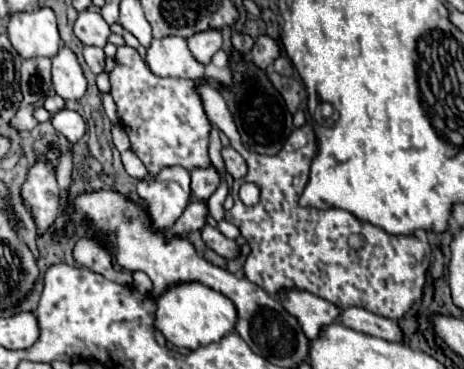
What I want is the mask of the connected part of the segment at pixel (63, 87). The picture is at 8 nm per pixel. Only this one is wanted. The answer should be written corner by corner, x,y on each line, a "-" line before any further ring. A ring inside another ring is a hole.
67,46
53,58
53,88
63,100
81,100
87,90
83,70

